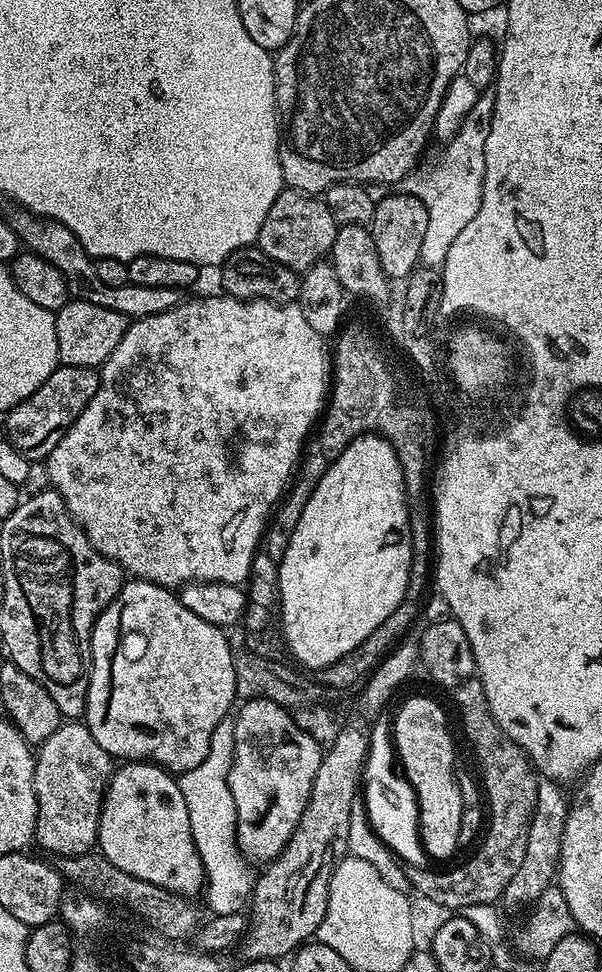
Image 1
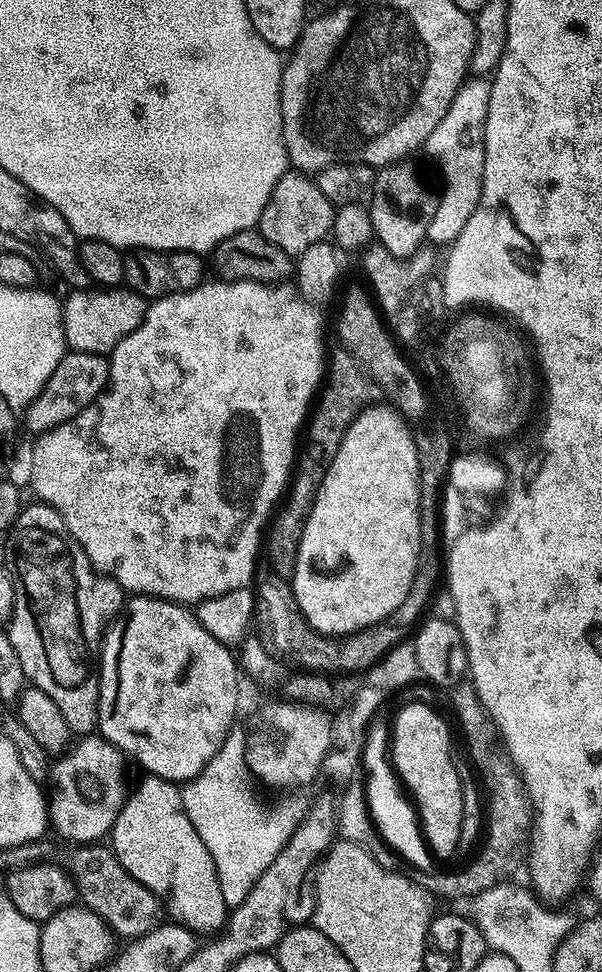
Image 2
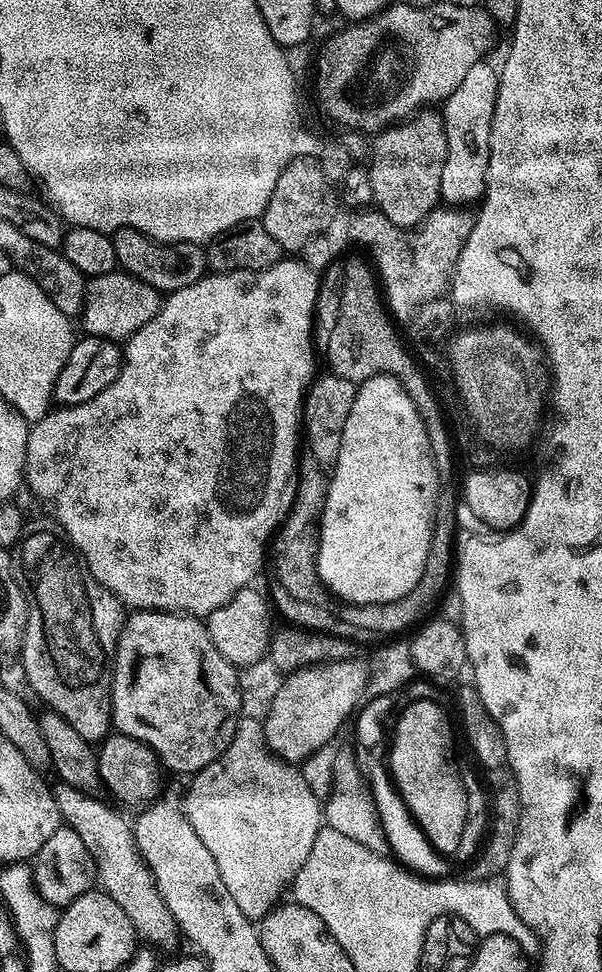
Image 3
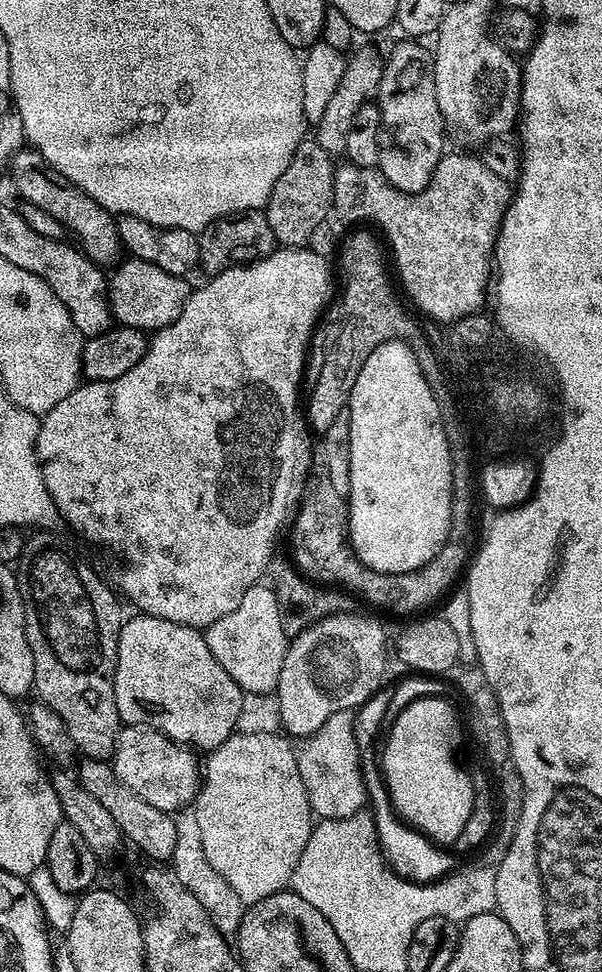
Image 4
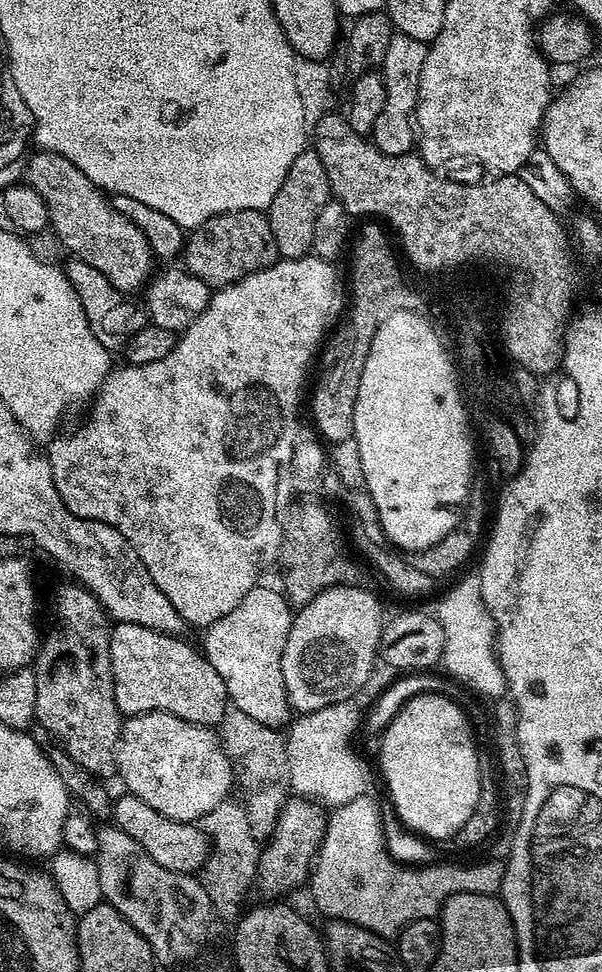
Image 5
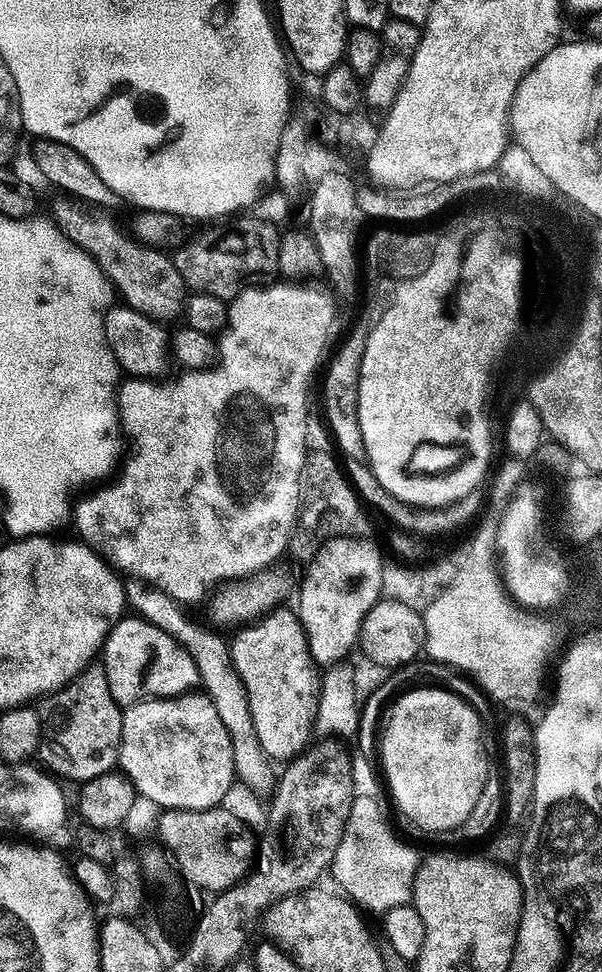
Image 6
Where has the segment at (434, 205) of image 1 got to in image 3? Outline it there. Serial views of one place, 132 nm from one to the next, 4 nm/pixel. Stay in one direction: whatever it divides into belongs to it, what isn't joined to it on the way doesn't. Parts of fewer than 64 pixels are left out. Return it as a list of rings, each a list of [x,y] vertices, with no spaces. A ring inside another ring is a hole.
[[[483,59],[470,66],[462,83],[458,85],[458,90],[454,90],[454,94],[450,94],[442,104],[448,157],[442,170],[440,198],[450,206],[466,206],[470,200],[479,201],[488,181],[490,134],[500,85],[499,71],[495,67],[492,69],[488,63],[487,59]]]

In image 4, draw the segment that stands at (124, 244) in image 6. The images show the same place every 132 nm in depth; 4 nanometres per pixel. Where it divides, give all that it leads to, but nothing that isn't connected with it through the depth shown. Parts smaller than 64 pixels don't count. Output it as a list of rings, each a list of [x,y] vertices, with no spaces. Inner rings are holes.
[[[21,147],[20,151],[12,155],[10,173],[12,172],[12,184],[16,187],[19,198],[25,204],[33,204],[46,210],[46,214],[58,218],[62,222],[65,233],[72,232],[75,243],[84,255],[89,256],[98,266],[112,266],[121,259],[122,245],[120,235],[116,229],[117,217],[106,211],[94,198],[90,198],[77,184],[72,184],[62,174],[58,174],[56,168],[52,168],[42,158],[42,154],[31,147]]]

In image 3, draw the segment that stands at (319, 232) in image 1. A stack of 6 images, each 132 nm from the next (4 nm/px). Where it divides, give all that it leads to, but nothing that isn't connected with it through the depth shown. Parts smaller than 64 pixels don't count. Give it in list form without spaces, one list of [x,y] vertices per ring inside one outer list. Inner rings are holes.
[[[315,155],[294,158],[290,166],[282,170],[282,178],[274,182],[274,190],[270,194],[270,202],[264,211],[262,223],[270,234],[270,238],[274,238],[274,242],[278,242],[285,253],[299,253],[306,246],[306,242],[310,242],[310,238],[318,235],[337,215],[336,198],[338,202],[338,196],[332,193],[332,188],[333,185],[326,178],[326,174],[322,174],[322,166]]]

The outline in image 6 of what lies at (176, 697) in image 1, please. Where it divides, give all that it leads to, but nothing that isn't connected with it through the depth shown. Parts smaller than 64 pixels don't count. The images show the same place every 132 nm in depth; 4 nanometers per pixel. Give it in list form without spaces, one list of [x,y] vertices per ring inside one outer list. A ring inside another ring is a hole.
[[[136,614],[125,615],[108,632],[102,649],[102,667],[106,682],[110,682],[110,694],[121,706],[137,704],[145,698],[183,696],[200,684],[194,660],[184,647],[166,630],[158,630],[150,621]]]

